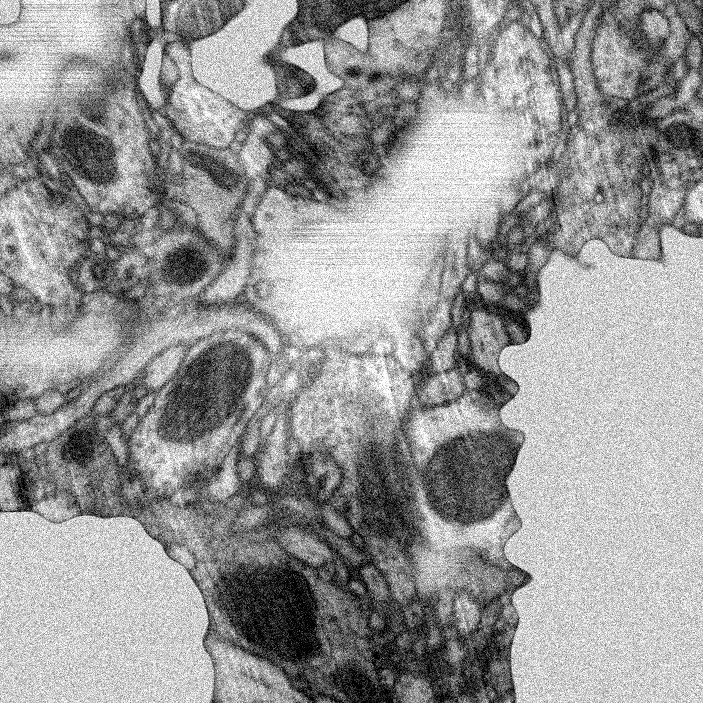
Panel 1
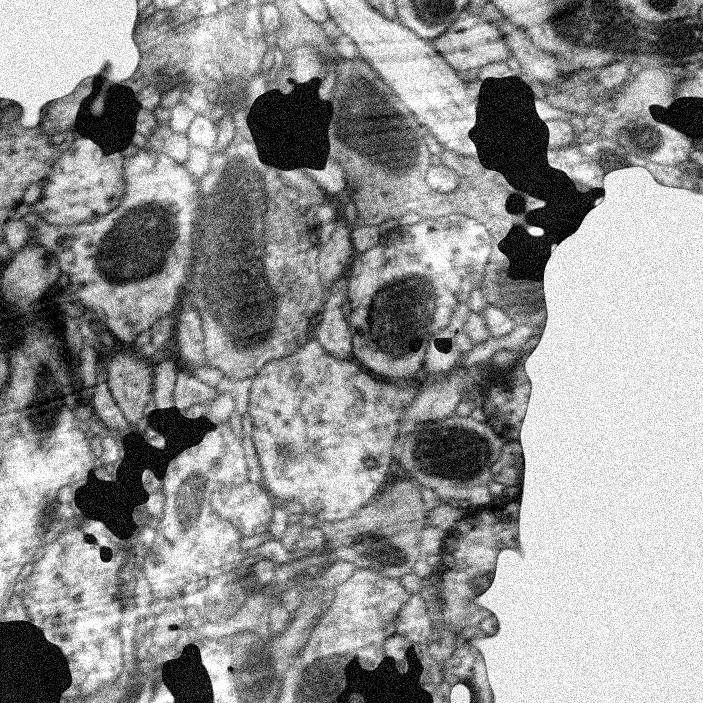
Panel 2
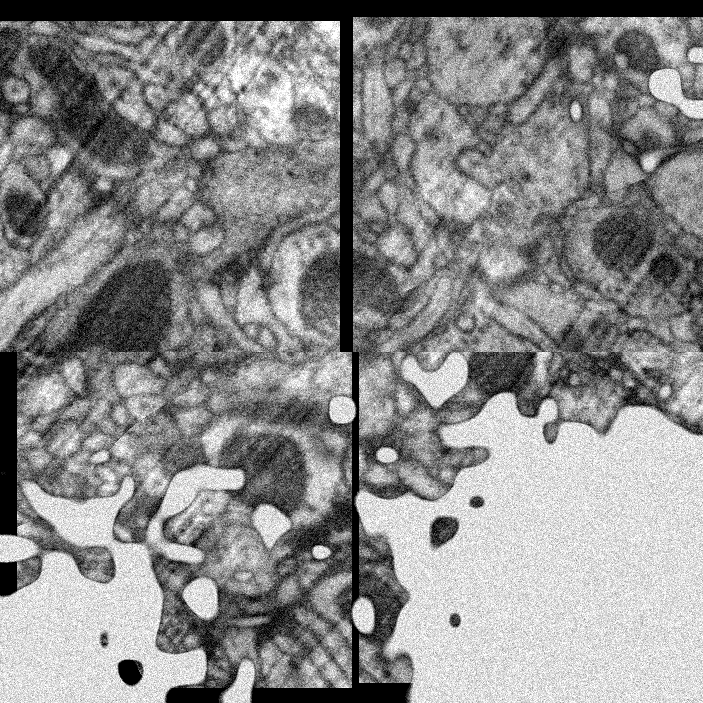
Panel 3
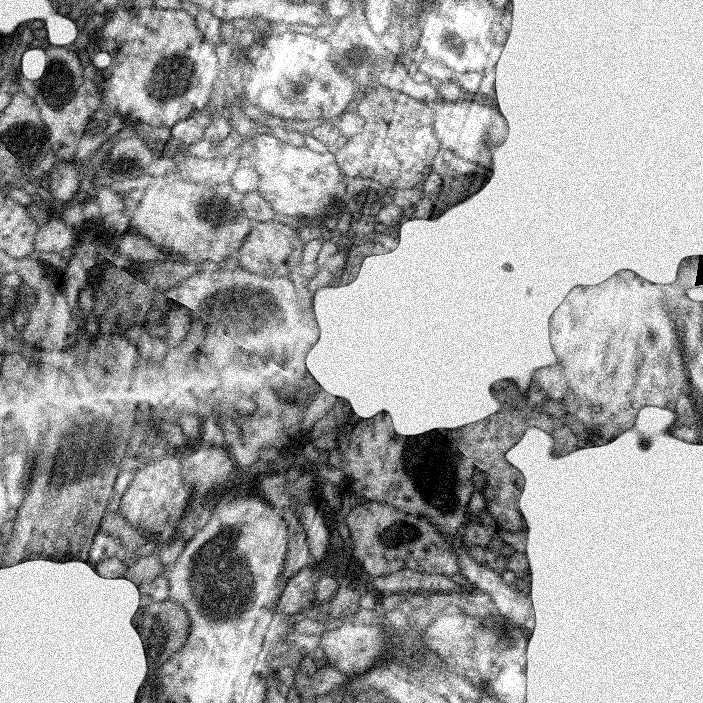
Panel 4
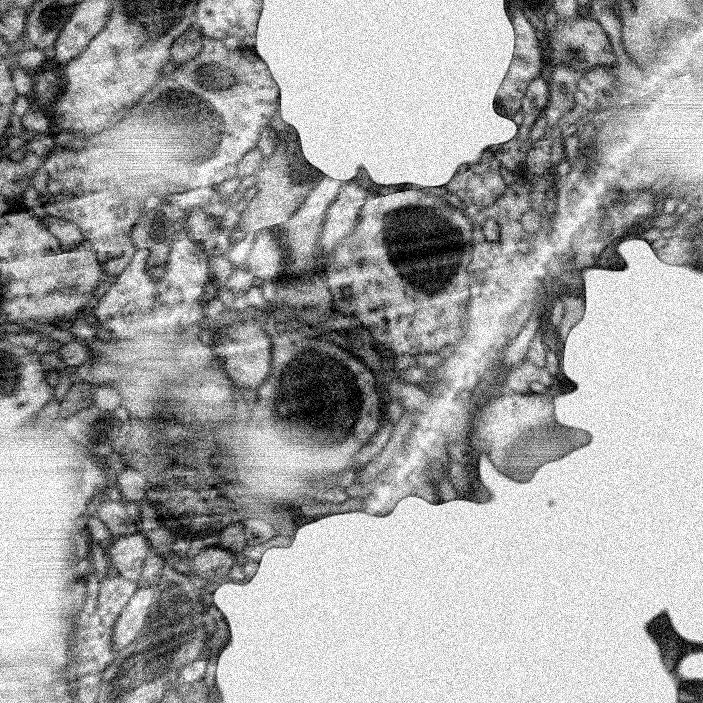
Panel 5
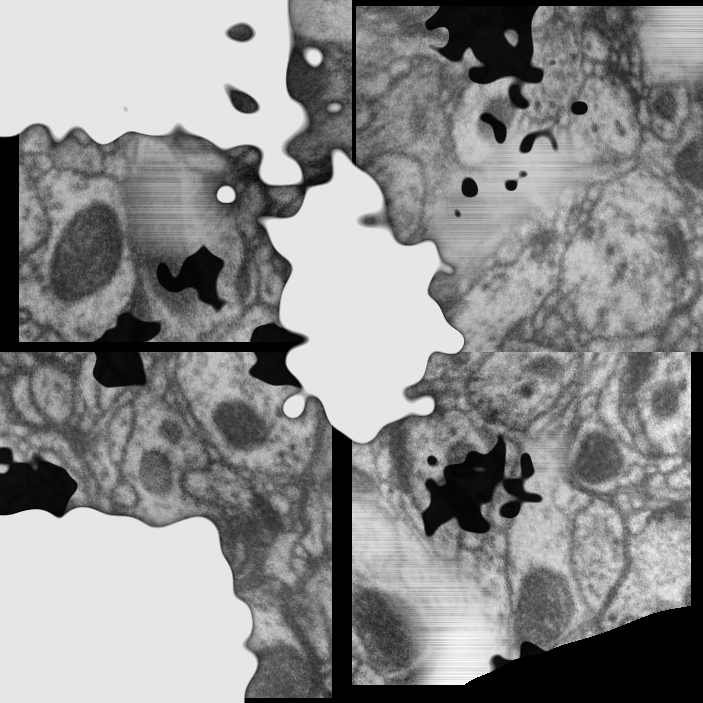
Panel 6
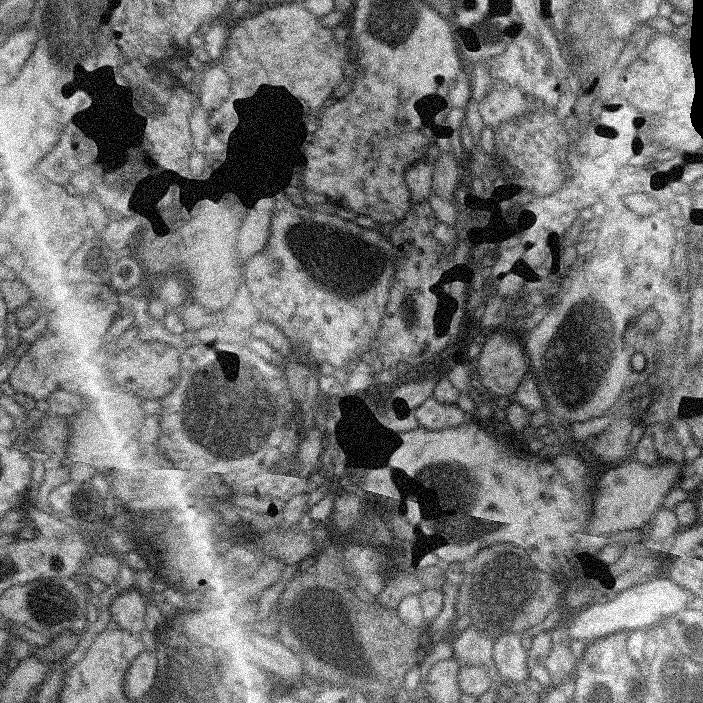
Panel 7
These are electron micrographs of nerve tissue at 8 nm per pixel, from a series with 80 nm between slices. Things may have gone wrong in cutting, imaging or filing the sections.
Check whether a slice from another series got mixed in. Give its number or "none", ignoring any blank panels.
none

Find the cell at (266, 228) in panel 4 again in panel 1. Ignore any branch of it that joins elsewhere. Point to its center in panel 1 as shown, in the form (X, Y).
(161, 370)

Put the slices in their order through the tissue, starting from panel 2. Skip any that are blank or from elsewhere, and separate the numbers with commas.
2, 6, 1, 3, 5, 7, 4

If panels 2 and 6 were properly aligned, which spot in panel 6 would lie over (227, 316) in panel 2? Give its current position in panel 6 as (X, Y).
(168, 297)

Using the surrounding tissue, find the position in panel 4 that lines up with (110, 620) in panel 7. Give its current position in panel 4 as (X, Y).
(39, 222)

